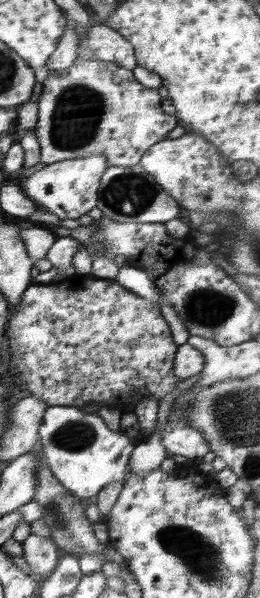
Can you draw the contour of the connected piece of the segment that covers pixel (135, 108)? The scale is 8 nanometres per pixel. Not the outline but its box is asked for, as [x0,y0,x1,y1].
[35,58,178,166]

